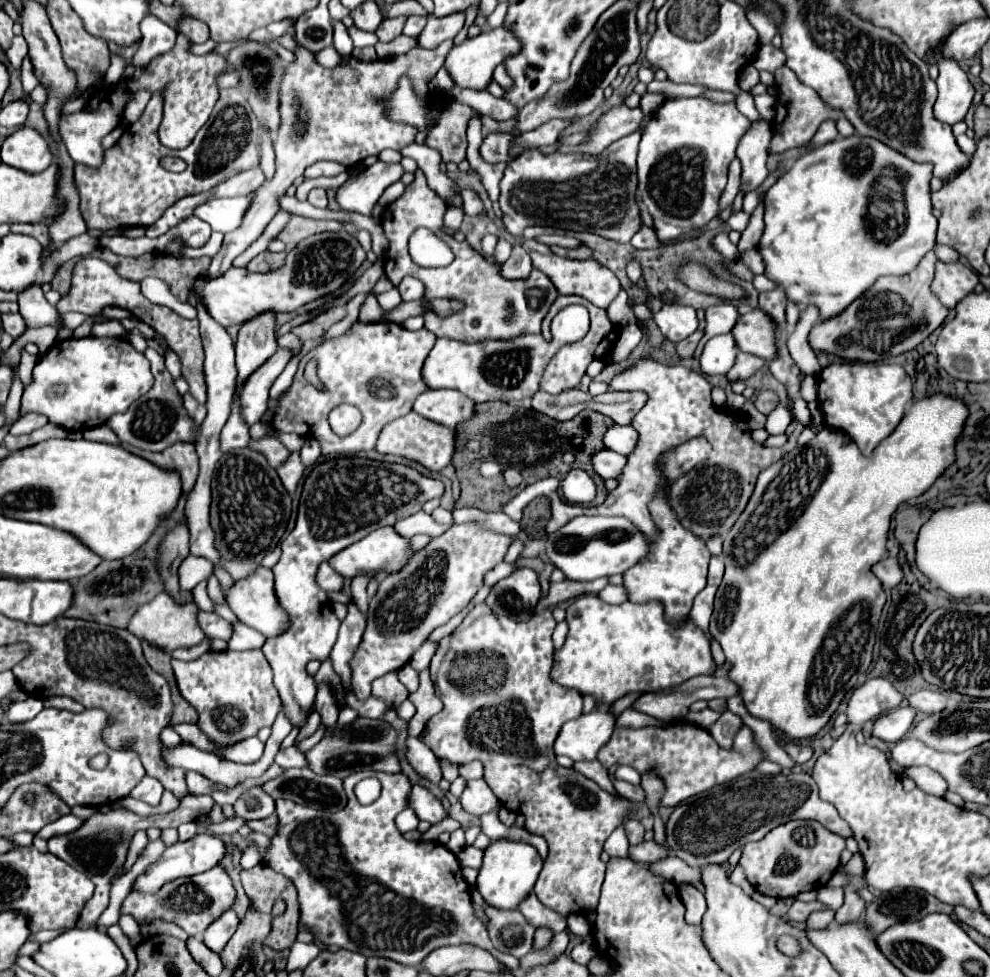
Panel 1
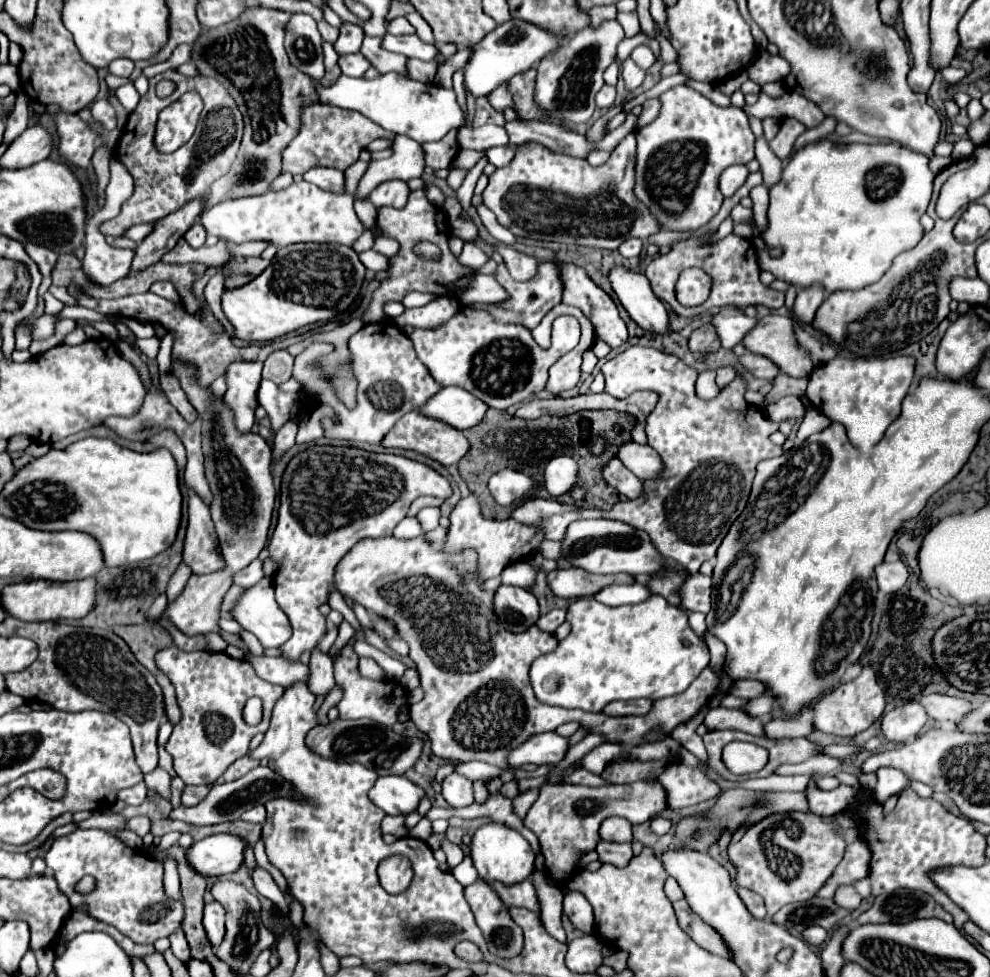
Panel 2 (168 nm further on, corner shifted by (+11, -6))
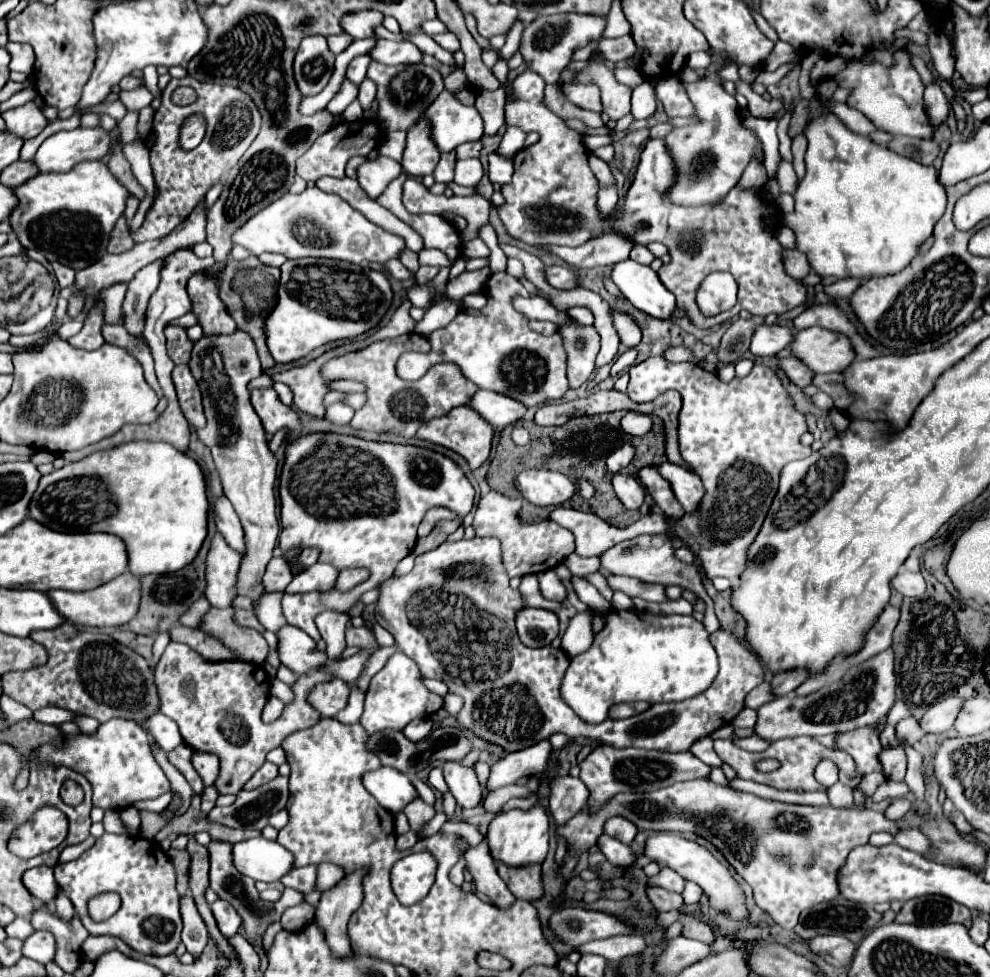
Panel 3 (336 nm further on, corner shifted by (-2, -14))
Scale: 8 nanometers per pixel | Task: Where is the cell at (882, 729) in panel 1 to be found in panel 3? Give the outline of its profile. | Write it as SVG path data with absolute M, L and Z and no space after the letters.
M942 697L942 699L936 699L930 709L924 713L924 717L918 721L920 729L924 733L946 733L952 725L954 725L954 719L960 711L960 705L962 705L962 699L960 697Z

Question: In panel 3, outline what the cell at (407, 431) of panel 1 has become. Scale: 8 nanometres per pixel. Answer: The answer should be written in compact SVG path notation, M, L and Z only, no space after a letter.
M464 405L464 407L456 407L454 411L450 411L444 417L430 419L430 423L424 423L416 431L414 437L422 439L422 441L430 441L434 445L442 445L450 451L456 451L458 455L462 455L468 461L468 467L474 471L488 459L490 445L492 445L492 435L494 435L494 429L484 419L480 419L470 407Z

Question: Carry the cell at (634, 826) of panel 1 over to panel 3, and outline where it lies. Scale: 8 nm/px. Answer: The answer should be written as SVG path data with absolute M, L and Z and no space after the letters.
M612 817L612 819L608 819L606 825L604 825L604 833L610 835L610 837L620 839L620 841L626 843L626 845L630 845L630 843L634 841L638 829L636 829L634 823L630 823L630 821L624 819L624 817Z

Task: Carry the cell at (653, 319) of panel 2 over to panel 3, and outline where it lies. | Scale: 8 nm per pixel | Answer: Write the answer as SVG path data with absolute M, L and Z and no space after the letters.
M632 259L620 261L612 269L612 281L640 311L662 321L672 319L676 309L674 295L662 285L656 271L652 271L648 265L640 265Z

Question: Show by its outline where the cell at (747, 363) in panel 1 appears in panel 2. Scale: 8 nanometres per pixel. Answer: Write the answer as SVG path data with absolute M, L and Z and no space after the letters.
M745 353L745 355L741 357L741 363L745 365L747 371L753 371L753 375L759 377L759 379L769 379L769 381L773 381L773 379L777 377L777 373L779 373L779 367L777 367L771 359L767 359L767 357L763 357L763 355Z

